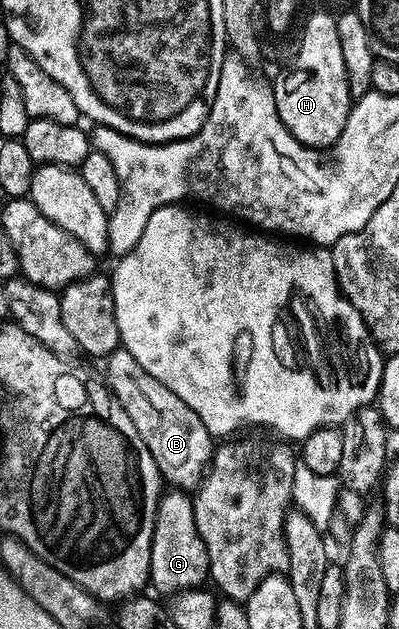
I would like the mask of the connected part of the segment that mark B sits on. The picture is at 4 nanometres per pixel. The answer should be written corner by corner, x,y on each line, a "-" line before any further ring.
125,349
114,350
105,360
107,374
105,381
112,394
125,408
129,420
133,420
133,428
141,432
141,440
145,440
145,448
153,456
160,474
172,487
188,492
194,491
203,481
207,467
211,465
213,453
213,435
201,424
201,416
181,400
161,380
149,376
133,356

